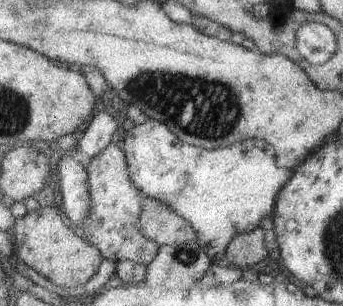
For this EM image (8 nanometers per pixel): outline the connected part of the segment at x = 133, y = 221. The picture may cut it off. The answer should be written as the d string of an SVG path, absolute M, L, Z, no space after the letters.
M110 143L91 159L88 165L89 191L92 196L93 211L89 213L89 221L83 223L82 230L87 239L97 247L105 259L111 259L115 264L133 261L148 266L155 261L160 250L160 244L141 231L140 221L145 195L137 189L129 175L128 159L124 148Z

